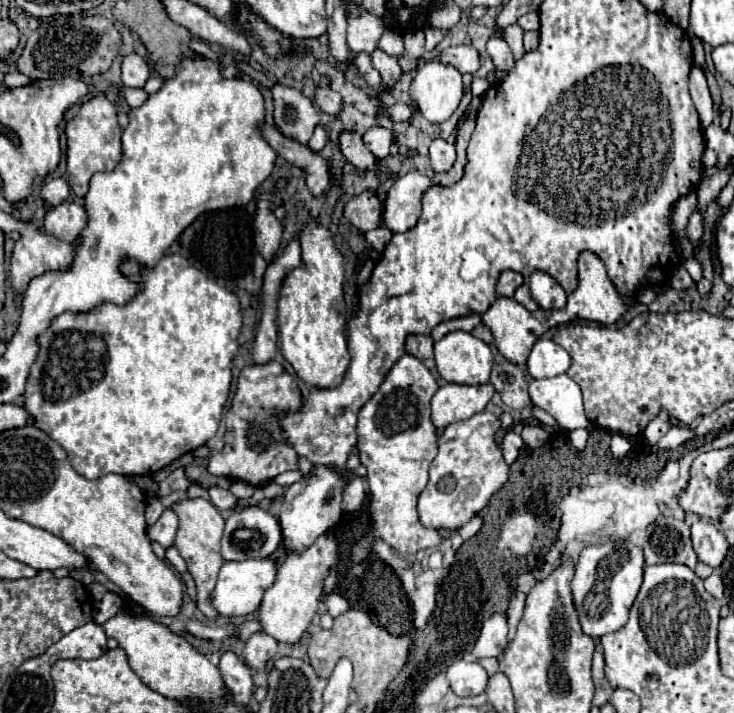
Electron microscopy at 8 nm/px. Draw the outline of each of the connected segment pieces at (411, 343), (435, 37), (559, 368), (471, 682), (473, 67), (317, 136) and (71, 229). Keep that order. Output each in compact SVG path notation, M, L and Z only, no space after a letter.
M423 334L409 336L407 342L405 342L405 350L409 354L413 354L415 358L419 358L419 360L433 358L433 338L431 336L423 336Z
M435 30L435 32L425 32L425 50L427 52L431 52L431 50L435 50L435 46L443 40L443 36L445 36L447 32L445 30Z
M541 338L535 342L527 360L527 368L533 378L559 376L559 374L565 374L569 366L571 366L569 354L559 344L547 338Z
M457 660L445 670L445 676L457 696L475 696L487 686L487 672L479 662Z
M451 46L441 54L439 60L455 66L461 74L475 74L481 68L479 52L473 46Z
M317 126L317 128L315 128L315 134L311 136L311 140L309 140L307 146L309 146L313 152L321 152L323 146L325 146L325 142L327 142L327 134L325 134L325 130L323 130L321 126Z
M69 202L69 204L59 204L53 210L47 212L43 228L53 234L59 240L73 242L79 232L85 228L85 222L89 216L85 214L85 208L81 204Z

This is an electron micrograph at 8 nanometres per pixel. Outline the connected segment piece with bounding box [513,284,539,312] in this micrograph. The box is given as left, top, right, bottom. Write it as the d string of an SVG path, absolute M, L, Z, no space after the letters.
M523 284L523 286L519 286L517 290L515 290L515 296L513 296L519 304L523 304L529 312L533 312L533 310L537 310L539 306L535 304L535 300L531 298L531 292L529 292L529 286L527 284Z

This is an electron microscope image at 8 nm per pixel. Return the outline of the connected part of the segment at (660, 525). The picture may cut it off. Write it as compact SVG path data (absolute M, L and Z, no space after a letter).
M657 518L647 528L647 538L643 544L645 564L685 564L691 570L697 566L697 556L691 546L689 526L677 518Z

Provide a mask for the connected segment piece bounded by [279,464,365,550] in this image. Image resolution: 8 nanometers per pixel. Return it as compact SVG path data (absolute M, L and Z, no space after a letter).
M315 464L299 482L291 484L285 490L283 496L283 508L279 514L279 524L283 528L283 544L287 550L303 550L307 548L311 542L315 542L317 536L325 534L329 528L333 528L341 514L341 502L343 502L343 492L345 486L349 482L353 482L355 478L363 478L365 476L365 468L359 466L355 470L339 470L333 466L321 466Z

